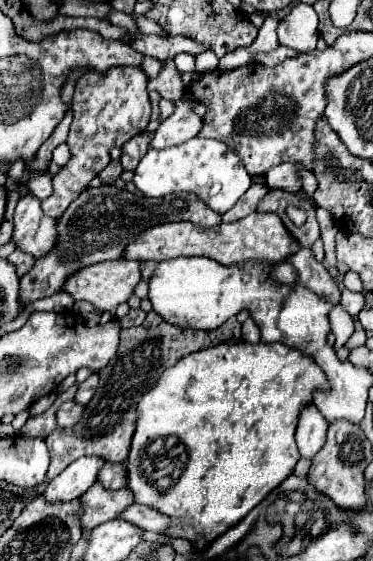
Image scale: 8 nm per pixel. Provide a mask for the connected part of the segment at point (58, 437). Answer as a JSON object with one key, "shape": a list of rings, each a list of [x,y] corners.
{"shape":[[[229,318],[229,322],[225,322],[217,332],[177,330],[175,326],[169,326],[167,322],[161,322],[157,328],[137,326],[137,328],[121,330],[119,350],[115,358],[111,358],[109,364],[99,370],[99,386],[91,402],[85,406],[81,420],[71,428],[55,428],[53,434],[45,438],[49,454],[51,454],[51,466],[49,466],[47,478],[53,480],[71,462],[75,462],[81,456],[99,456],[105,462],[123,464],[129,454],[129,442],[135,430],[137,402],[147,390],[155,386],[161,372],[191,352],[209,348],[213,344],[217,346],[237,344],[241,340],[243,340],[241,324],[237,322],[237,318]]]}

